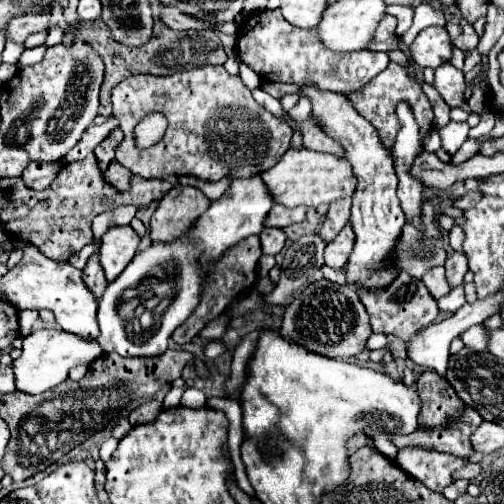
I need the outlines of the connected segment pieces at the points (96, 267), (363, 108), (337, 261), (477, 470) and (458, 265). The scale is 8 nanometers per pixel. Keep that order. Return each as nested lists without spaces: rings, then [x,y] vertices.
[[[94,253],[90,257],[90,263],[84,267],[84,277],[82,279],[84,279],[86,287],[92,291],[92,295],[96,299],[100,299],[102,293],[104,293],[104,289],[106,289],[106,285],[108,285],[108,281],[104,277],[104,271],[102,271],[100,263],[98,263],[98,253]]]
[[[390,63],[390,67],[386,67],[386,71],[382,71],[380,75],[376,75],[362,91],[356,91],[354,95],[348,95],[348,99],[352,101],[354,109],[364,117],[368,119],[376,131],[380,133],[380,139],[382,143],[390,149],[392,143],[394,143],[394,135],[398,133],[398,119],[394,119],[394,107],[398,105],[398,99],[406,99],[410,103],[410,107],[414,107],[414,115],[418,117],[418,125],[422,127],[422,135],[432,129],[432,105],[430,101],[426,99],[426,95],[422,93],[422,89],[418,87],[418,83],[414,83],[404,67],[396,65],[396,63]]]
[[[346,223],[342,227],[342,231],[338,233],[338,237],[334,239],[334,243],[328,243],[326,245],[326,253],[324,253],[324,259],[326,259],[326,265],[328,267],[336,267],[336,269],[342,269],[346,263],[348,263],[348,257],[350,257],[350,251],[354,247],[354,231],[352,231],[352,225]]]
[[[468,463],[466,467],[462,467],[462,471],[458,471],[458,475],[454,475],[454,479],[474,479],[476,475],[480,475],[482,473],[482,465],[480,463]]]
[[[454,253],[448,257],[446,261],[446,281],[450,285],[450,289],[458,287],[464,283],[464,275],[468,271],[468,261],[466,261],[466,255],[462,253]]]

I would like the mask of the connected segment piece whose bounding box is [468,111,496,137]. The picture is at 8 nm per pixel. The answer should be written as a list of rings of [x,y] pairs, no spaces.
[[[486,111],[482,117],[480,117],[480,123],[476,127],[470,129],[470,135],[468,137],[482,137],[486,133],[490,133],[494,129],[494,113],[492,111]]]

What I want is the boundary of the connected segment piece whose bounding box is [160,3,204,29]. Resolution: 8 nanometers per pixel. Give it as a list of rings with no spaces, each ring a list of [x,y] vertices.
[[[160,3],[160,21],[166,23],[170,29],[204,29],[202,23],[180,13],[176,7],[164,3]]]

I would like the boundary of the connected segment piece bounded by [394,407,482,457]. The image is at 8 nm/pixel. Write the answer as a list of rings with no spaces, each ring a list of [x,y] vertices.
[[[466,407],[466,411],[458,419],[450,421],[446,427],[434,429],[430,433],[416,431],[410,435],[400,435],[400,439],[394,439],[394,443],[398,449],[406,445],[422,445],[422,447],[452,453],[458,457],[468,457],[474,453],[470,435],[478,429],[480,423],[482,423],[482,417],[478,415],[478,411],[474,411],[472,407]]]

